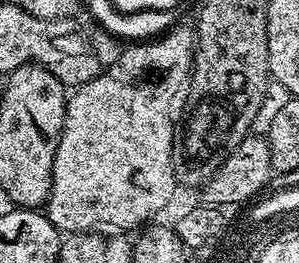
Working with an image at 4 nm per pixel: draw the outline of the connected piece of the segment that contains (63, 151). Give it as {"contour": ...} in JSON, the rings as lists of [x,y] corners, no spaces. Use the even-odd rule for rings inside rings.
{"contour":[[[180,26],[172,27],[170,30],[162,33],[158,38],[151,38],[148,39],[146,42],[135,42],[132,43],[130,46],[131,48],[127,48],[124,50],[123,53],[120,54],[119,57],[116,58],[115,61],[112,62],[111,65],[104,67],[102,71],[100,71],[99,75],[94,76],[88,84],[81,84],[78,85],[70,93],[68,102],[67,102],[67,109],[65,110],[65,122],[63,123],[63,129],[61,130],[61,134],[59,135],[59,145],[57,146],[57,154],[53,158],[53,174],[51,175],[51,193],[49,194],[49,198],[47,199],[47,203],[45,205],[45,215],[47,215],[51,221],[53,222],[53,226],[58,228],[60,233],[63,234],[70,234],[73,232],[90,232],[92,230],[127,230],[123,228],[135,228],[138,229],[140,226],[146,225],[148,223],[147,220],[150,216],[155,216],[158,214],[159,211],[162,210],[163,207],[166,206],[167,203],[171,200],[171,195],[175,192],[175,184],[177,185],[177,168],[176,165],[173,163],[173,156],[171,160],[171,143],[176,143],[177,140],[177,132],[171,129],[171,99],[175,96],[175,91],[179,88],[179,83],[186,81],[188,79],[192,63],[195,58],[195,49],[197,47],[197,37],[192,31],[190,27],[187,28],[179,28]]]}

